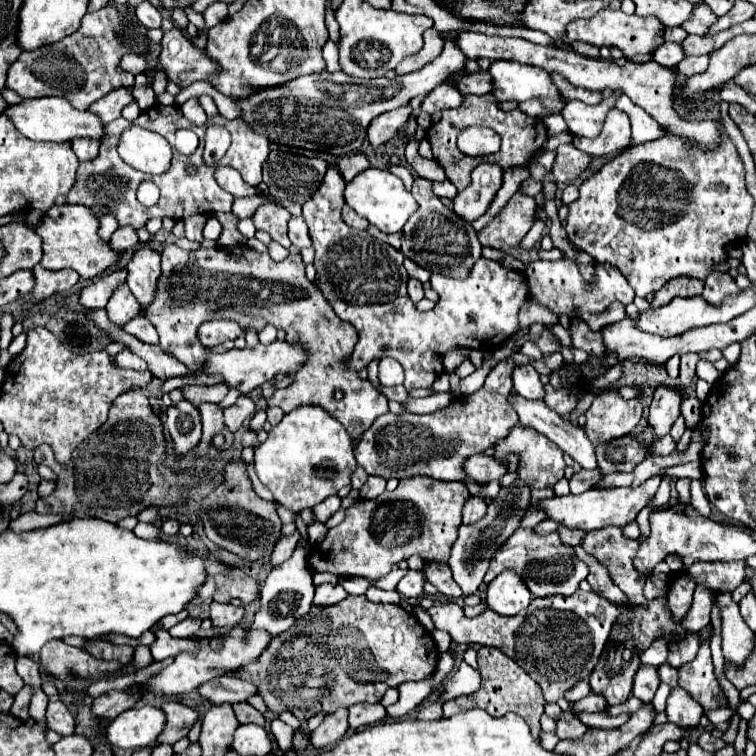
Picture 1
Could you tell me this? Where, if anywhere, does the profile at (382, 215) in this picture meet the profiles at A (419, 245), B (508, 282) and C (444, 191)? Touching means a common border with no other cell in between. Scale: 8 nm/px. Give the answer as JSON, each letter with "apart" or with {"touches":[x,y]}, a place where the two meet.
{"A":{"touches":[405,222]},"B":{"touches":[343,194]},"C":"apart"}

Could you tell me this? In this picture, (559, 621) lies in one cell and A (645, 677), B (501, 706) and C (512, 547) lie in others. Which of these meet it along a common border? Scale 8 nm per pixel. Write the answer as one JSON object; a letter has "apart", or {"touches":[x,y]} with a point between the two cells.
{"A":"apart","B":{"touches":[519,665]},"C":{"touches":[556,595]}}

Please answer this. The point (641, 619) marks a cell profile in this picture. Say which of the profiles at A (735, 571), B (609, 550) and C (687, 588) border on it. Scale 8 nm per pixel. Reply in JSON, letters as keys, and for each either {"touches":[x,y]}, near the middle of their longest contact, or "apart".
{"A":{"touches":[707,587]},"B":{"touches":[638,604]},"C":{"touches":[686,613]}}

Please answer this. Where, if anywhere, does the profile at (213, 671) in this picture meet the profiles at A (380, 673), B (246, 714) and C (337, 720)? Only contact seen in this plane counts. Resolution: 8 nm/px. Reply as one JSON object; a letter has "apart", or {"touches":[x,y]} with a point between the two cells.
{"A":{"touches":[257,658]},"B":"apart","C":"apart"}

